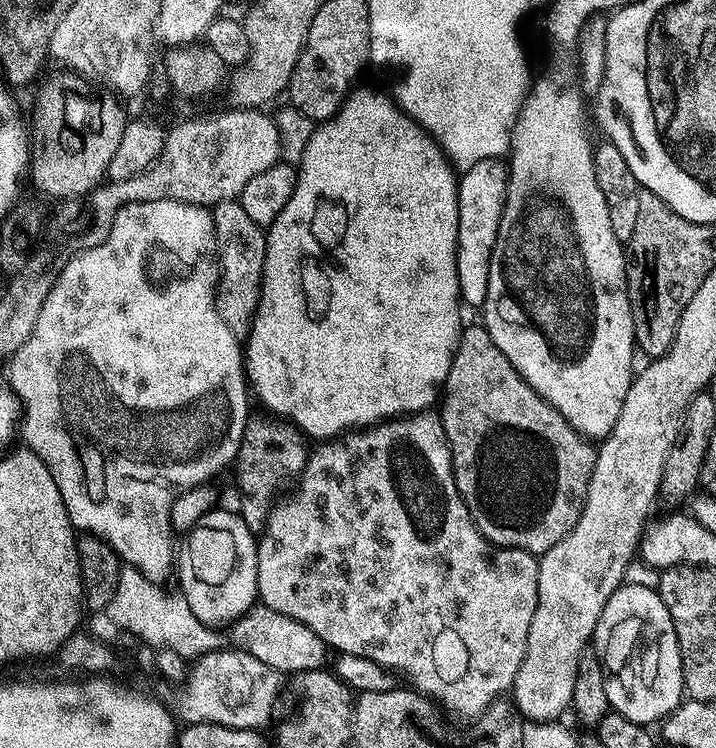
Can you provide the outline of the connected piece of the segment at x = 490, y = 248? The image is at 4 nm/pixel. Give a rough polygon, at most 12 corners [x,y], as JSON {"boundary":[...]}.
{"boundary":[[503,159],[463,169],[458,286],[479,309],[508,193]]}

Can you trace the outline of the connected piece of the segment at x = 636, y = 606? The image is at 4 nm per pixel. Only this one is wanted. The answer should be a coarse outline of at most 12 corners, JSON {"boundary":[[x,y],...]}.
{"boundary":[[625,582],[598,618],[609,709],[652,726],[685,699],[675,623]]}

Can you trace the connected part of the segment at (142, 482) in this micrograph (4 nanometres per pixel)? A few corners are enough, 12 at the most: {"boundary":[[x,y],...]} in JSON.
{"boundary":[[124,204],[6,364],[72,527],[174,572],[235,461],[207,207]]}

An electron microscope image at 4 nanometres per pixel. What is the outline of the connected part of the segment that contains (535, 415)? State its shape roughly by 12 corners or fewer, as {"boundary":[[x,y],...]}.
{"boundary":[[467,325],[438,415],[502,548],[549,552],[597,445]]}

